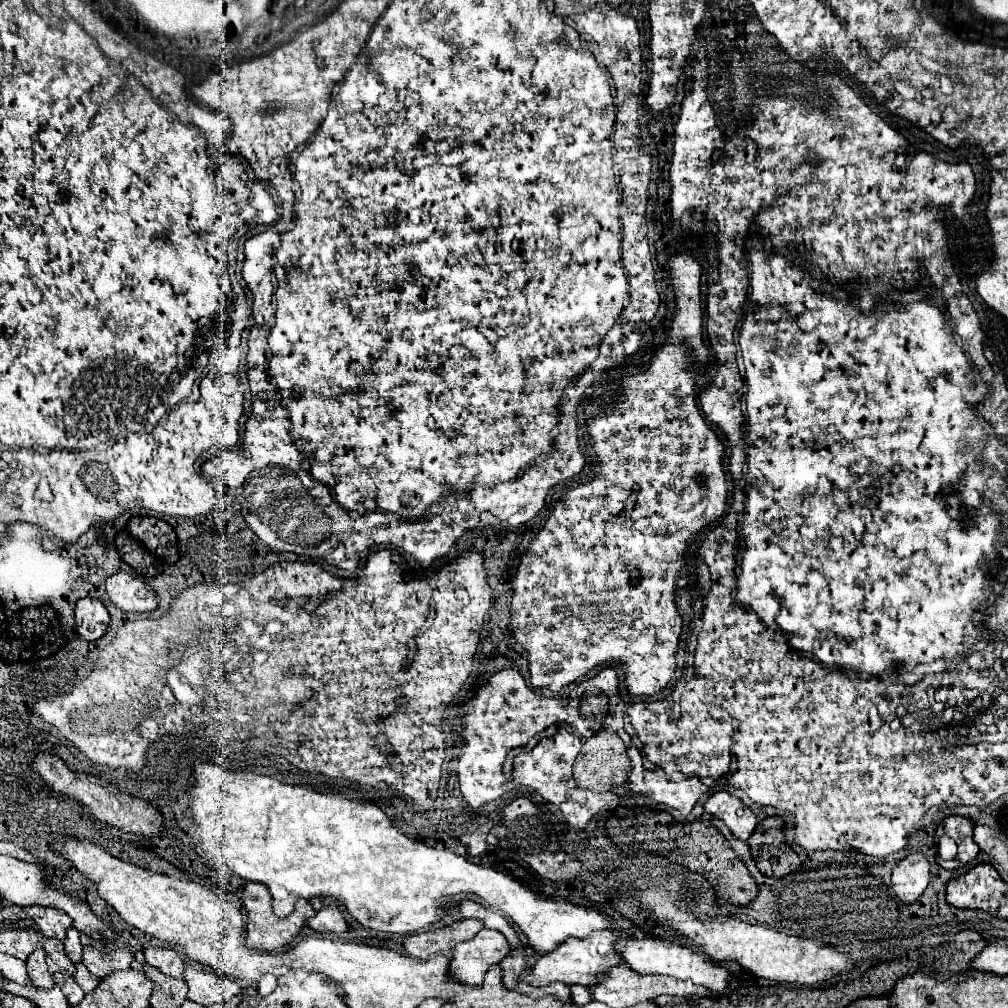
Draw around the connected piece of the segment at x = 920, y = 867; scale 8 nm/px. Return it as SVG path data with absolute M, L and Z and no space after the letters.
M911 853L893 869L893 891L903 903L915 903L929 885L929 861L923 853Z

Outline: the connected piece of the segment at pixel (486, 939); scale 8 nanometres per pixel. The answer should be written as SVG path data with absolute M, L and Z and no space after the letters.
M481 929L471 941L463 941L451 951L449 977L459 983L481 985L487 969L507 953L509 945L499 931Z

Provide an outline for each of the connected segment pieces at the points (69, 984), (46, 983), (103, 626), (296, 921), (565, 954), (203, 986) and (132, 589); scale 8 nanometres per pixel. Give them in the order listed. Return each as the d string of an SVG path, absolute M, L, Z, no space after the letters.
M59 973L59 977L63 979L63 983L61 983L61 989L63 989L63 993L65 993L65 997L67 997L67 1003L73 1007L73 1005L79 1005L81 1001L83 1001L83 997L85 997L85 993L83 993L83 989L75 983L75 979L71 977L71 975L65 975L65 973Z
M35 949L29 959L27 959L27 975L29 975L29 981L33 983L33 987L37 989L53 989L53 977L49 975L47 971L47 963L45 963L45 953L41 949Z
M83 597L75 603L75 625L73 631L85 641L95 641L105 635L109 625L109 613L99 599Z
M247 883L243 889L243 895L241 895L241 901L243 901L243 907L247 909L247 937L245 937L247 947L259 949L259 951L269 951L269 953L287 949L287 945L299 935L299 931L303 929L307 919L311 919L315 915L315 909L311 907L311 903L307 899L299 899L297 909L291 917L287 917L287 919L275 917L273 909L271 909L269 889L263 887L261 883Z
M607 929L593 931L585 939L565 939L561 945L557 945L555 951L541 955L537 959L537 963L529 969L529 973L525 973L521 977L521 981L529 983L529 985L537 985L537 987L545 987L545 985L551 985L551 983L557 983L557 981L561 981L565 985L579 983L579 985L589 987L591 983L601 981L605 977L607 969L621 963L621 957L615 951L615 943L617 943L617 935L613 935Z
M185 958L187 967L183 971L183 979L189 987L189 991L187 991L189 1001L209 1007L209 1005L225 1003L243 991L233 979L217 975L215 971L211 971L203 965L195 965L193 961Z
M115 573L105 579L105 593L121 611L145 613L157 607L155 593L129 573Z

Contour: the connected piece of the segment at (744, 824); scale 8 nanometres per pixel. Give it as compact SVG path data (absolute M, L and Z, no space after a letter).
M717 791L711 795L705 803L705 811L721 819L725 827L729 827L729 831L741 841L747 841L759 823L755 813L741 799L729 795L727 791Z

